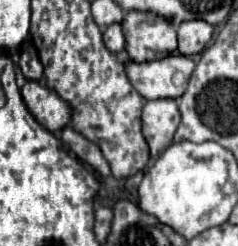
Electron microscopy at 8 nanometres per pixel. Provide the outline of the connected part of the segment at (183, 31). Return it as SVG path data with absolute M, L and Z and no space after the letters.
M202 19L184 21L178 27L178 51L182 55L198 55L206 49L214 33L214 27Z

